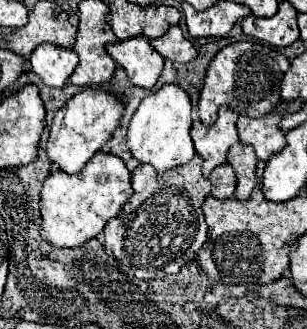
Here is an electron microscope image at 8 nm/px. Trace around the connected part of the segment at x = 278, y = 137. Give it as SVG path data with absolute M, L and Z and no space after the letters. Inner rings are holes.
M273 111L259 119L241 115L237 119L239 141L251 145L259 161L269 161L271 155L285 147L285 133L279 129L281 119L283 115L279 111Z

